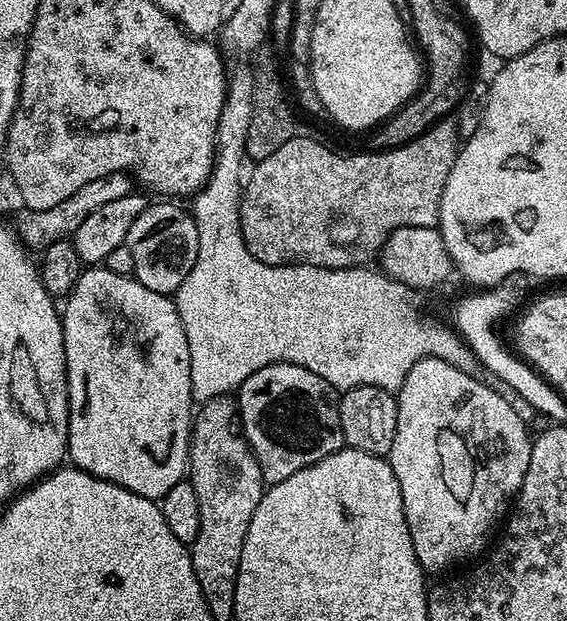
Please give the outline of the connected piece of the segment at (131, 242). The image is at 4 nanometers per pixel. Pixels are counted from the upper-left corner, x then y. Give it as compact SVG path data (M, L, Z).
M174 202L151 203L132 222L132 230L128 230L125 247L132 250L132 266L134 279L140 281L148 290L156 290L156 294L170 296L188 278L188 270L196 266L198 253L198 223L193 215L182 208L177 208Z

